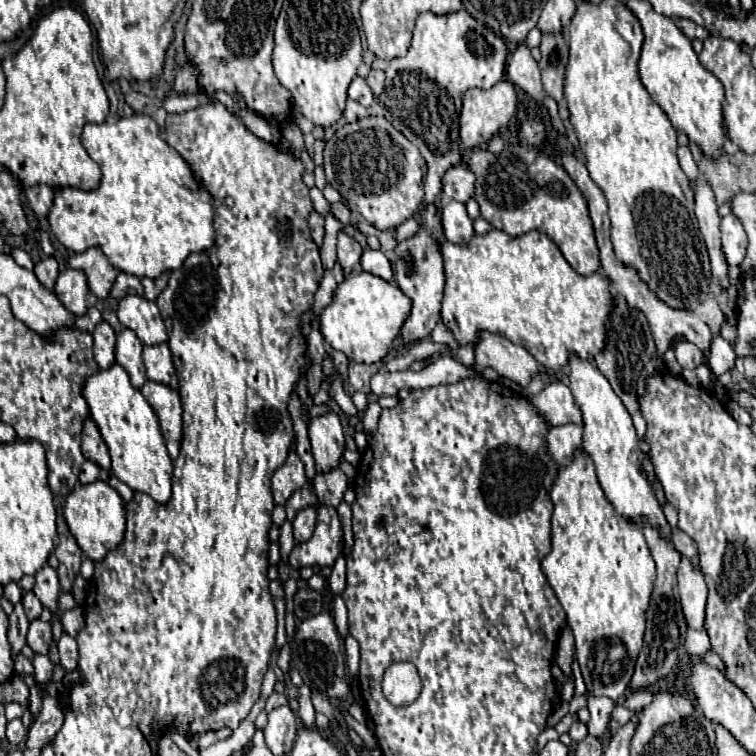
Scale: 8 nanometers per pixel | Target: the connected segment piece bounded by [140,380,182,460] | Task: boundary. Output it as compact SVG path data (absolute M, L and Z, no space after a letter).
M148 380L140 388L140 392L154 408L160 420L162 436L168 446L168 454L172 460L176 460L180 450L180 440L182 440L182 404L180 404L178 392L166 384L158 384L152 380Z

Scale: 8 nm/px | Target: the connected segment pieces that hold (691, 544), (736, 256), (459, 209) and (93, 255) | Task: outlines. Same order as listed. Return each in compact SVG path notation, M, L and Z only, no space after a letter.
M672 528L672 536L670 536L670 540L672 540L674 548L676 548L682 556L692 558L692 556L698 554L698 550L696 550L696 542L694 542L688 534L684 534L680 528Z
M728 214L720 220L722 228L722 252L728 266L740 266L746 256L746 232L740 220L734 214Z
M448 202L442 206L442 228L444 228L444 236L450 242L462 244L466 240L470 240L470 236L474 236L474 228L472 228L472 220L466 214L466 206L460 202Z
M88 248L82 254L74 254L68 264L72 268L78 268L88 278L88 288L98 298L108 298L112 284L118 276L118 270L108 262L108 258L102 254L100 248Z

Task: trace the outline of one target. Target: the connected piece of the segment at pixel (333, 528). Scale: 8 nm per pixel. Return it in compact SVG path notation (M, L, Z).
M320 506L312 538L308 542L300 542L294 546L290 554L290 566L292 568L334 566L336 558L340 556L340 546L338 546L340 540L342 540L342 526L336 508Z

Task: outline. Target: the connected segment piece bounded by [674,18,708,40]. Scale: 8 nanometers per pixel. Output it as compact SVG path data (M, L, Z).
M676 18L674 20L676 22L676 26L690 38L690 40L694 40L694 38L700 38L700 40L704 40L704 38L708 38L708 32L706 32L706 28L702 28L702 26L698 26L698 24L694 24L692 20L686 20L686 18Z

